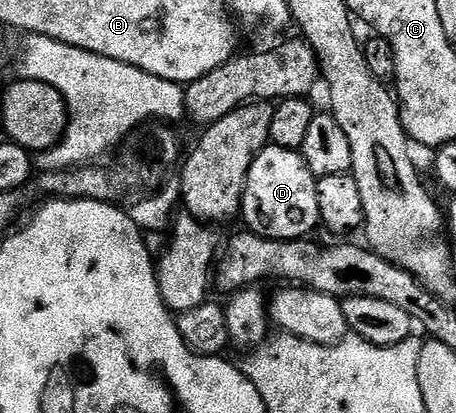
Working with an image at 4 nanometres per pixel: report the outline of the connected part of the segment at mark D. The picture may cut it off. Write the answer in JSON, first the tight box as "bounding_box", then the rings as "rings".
{"bounding_box":[241,144,320,240],"rings":[[[275,144],[262,149],[261,154],[252,162],[246,175],[246,191],[242,193],[241,215],[246,216],[245,227],[263,236],[265,240],[304,240],[310,231],[320,224],[320,206],[318,205],[318,180],[306,166],[301,151],[293,148],[281,148]]]}

